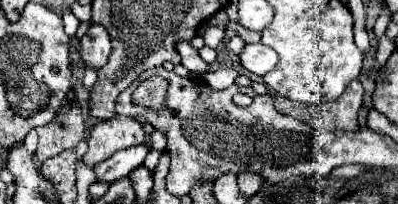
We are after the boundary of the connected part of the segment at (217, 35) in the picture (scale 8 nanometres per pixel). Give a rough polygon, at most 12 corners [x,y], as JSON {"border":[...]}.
{"border":[[206,27],[204,41],[216,49],[224,39],[222,27]]}

